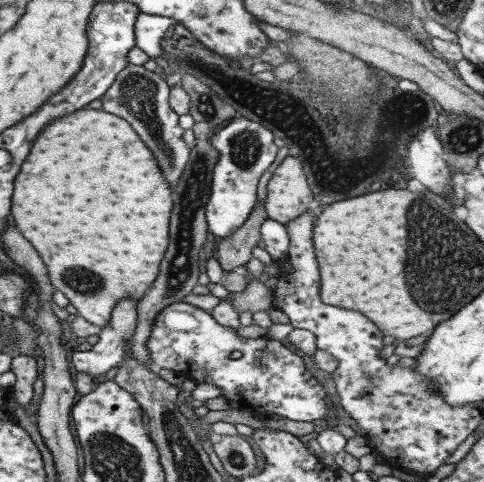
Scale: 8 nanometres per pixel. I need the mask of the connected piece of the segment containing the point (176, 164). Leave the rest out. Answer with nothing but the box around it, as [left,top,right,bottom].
[101,63,190,188]

